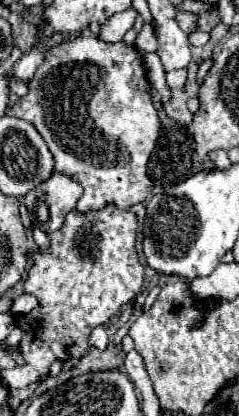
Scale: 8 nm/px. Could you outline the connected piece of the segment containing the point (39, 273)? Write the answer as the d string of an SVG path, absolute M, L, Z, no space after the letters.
M115 204L89 212L71 210L63 228L47 236L49 246L31 252L33 266L25 280L25 292L35 296L39 306L17 320L23 332L19 354L33 382L45 378L55 360L83 358L91 350L91 330L107 324L121 306L133 304L145 282L145 266L135 252L137 214L133 210L121 210Z

